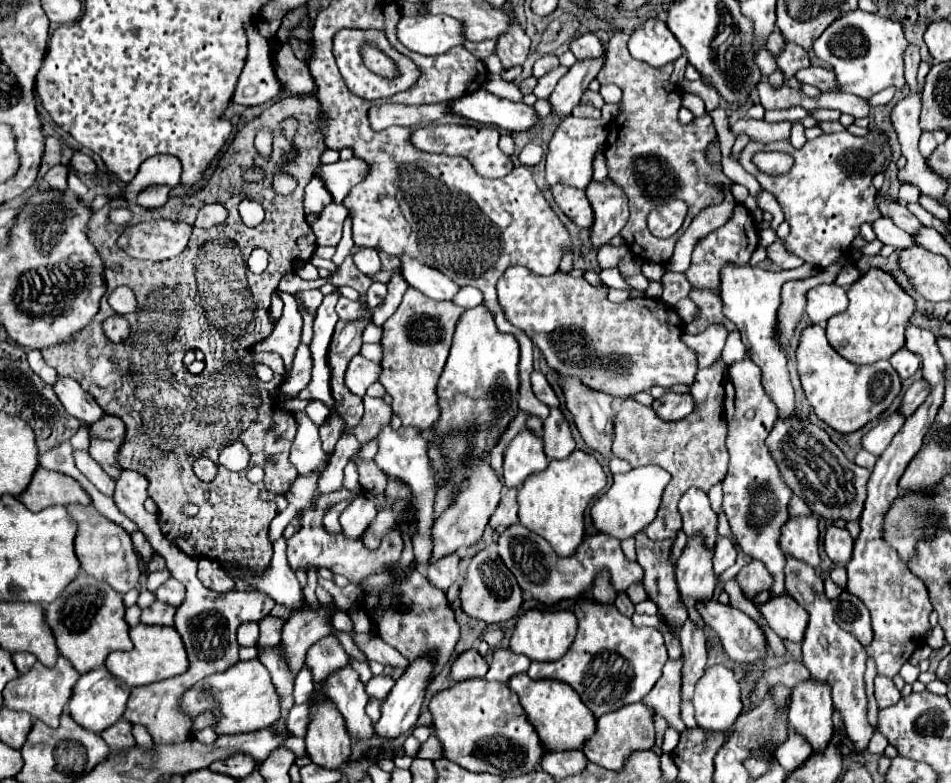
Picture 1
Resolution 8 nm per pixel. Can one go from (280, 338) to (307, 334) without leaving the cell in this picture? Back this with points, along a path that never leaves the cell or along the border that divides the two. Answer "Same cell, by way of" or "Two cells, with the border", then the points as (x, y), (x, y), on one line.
Two cells, with the border (293, 295), (293, 297), (296, 299), (296, 302), (298, 303), (299, 312), (303, 317), (303, 327), (301, 335), (302, 343)

